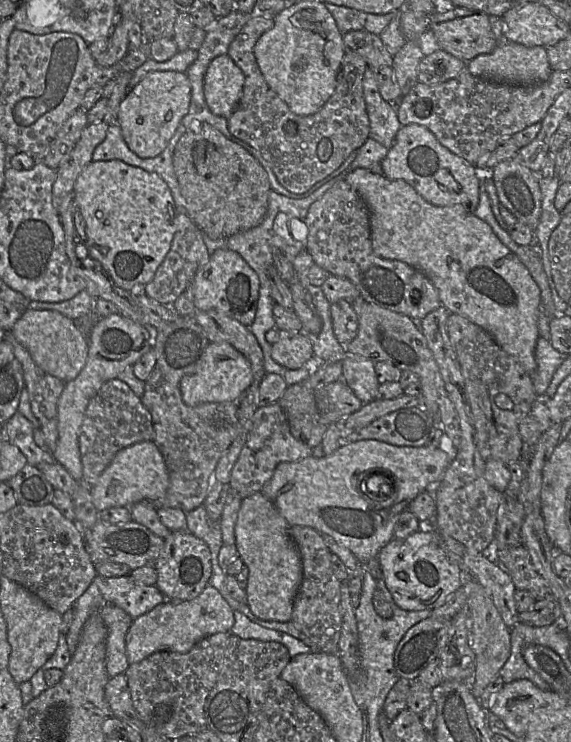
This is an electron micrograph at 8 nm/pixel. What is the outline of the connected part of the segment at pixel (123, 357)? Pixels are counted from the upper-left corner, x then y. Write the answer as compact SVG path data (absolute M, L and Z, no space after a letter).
M111 314L99 318L88 337L88 356L79 375L65 383L57 404L58 441L52 456L80 483L82 463L79 449L79 432L89 401L109 380L116 379L127 367L132 366L145 352L153 347L153 329L140 325L120 315Z

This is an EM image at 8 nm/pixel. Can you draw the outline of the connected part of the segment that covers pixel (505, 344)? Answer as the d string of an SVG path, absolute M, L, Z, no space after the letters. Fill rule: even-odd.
M367 168L351 171L346 175L345 181L359 193L369 209L374 253L381 258L402 261L424 273L438 290L442 306L451 314L462 315L489 332L533 380L537 370L535 350L540 337L538 318L541 311L541 290L528 268L499 240L492 228L461 206L433 205L406 181L390 180Z

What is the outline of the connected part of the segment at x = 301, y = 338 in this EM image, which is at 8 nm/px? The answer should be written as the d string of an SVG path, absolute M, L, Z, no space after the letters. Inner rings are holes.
M278 331L278 340L271 345L271 357L279 365L296 370L313 357L310 339L304 332Z

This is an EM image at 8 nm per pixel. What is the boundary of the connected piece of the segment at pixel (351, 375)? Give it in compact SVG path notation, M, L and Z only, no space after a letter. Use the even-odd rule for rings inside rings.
M348 354L342 360L342 380L363 404L376 399L378 382L375 364L362 356Z

